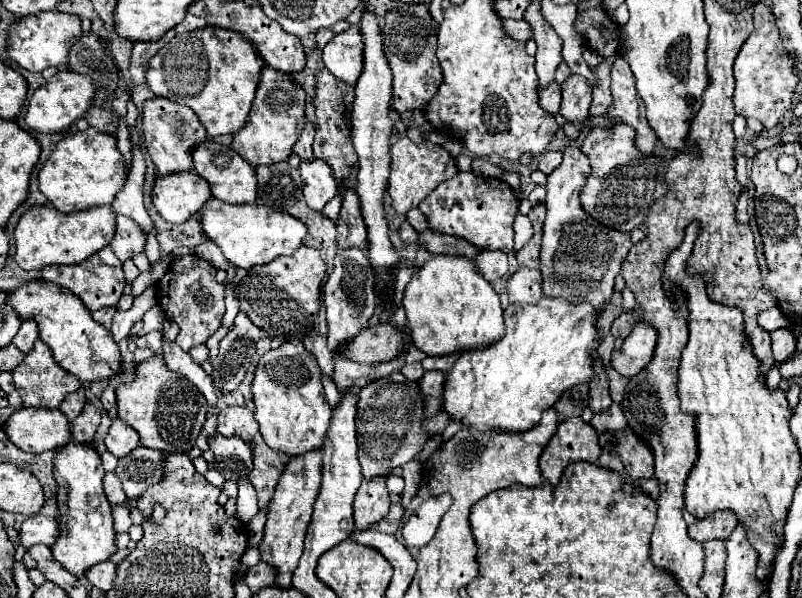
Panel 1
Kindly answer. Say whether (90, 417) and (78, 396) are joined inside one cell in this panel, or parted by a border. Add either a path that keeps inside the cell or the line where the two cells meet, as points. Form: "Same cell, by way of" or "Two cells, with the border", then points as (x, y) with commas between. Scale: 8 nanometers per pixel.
Two cells, with the border (71, 422), (84, 410), (87, 402)

